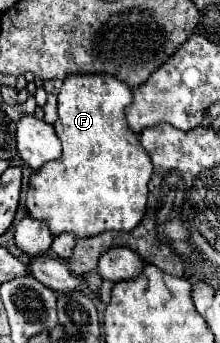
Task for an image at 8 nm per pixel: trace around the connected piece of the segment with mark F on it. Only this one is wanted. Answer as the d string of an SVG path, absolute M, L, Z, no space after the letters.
M75 74L63 80L59 92L57 136L63 142L63 154L43 164L29 178L25 206L31 218L47 222L53 236L71 232L75 238L91 238L105 230L133 230L147 208L147 184L151 178L151 160L139 144L139 136L129 130L125 108L131 104L133 92L121 80L107 74Z

